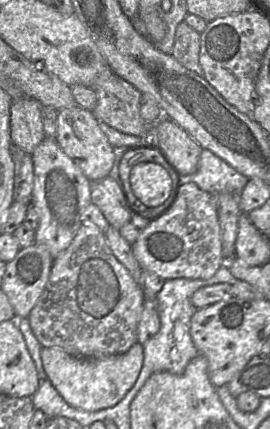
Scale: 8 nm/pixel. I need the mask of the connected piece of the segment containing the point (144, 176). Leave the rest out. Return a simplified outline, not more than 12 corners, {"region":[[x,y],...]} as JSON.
{"region":[[158,162],[130,172],[135,197],[146,207],[172,197],[172,179]]}

